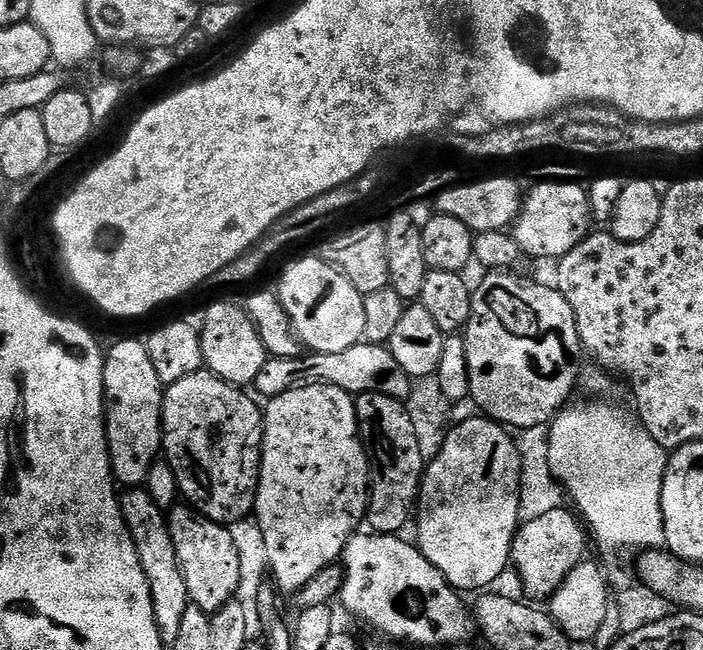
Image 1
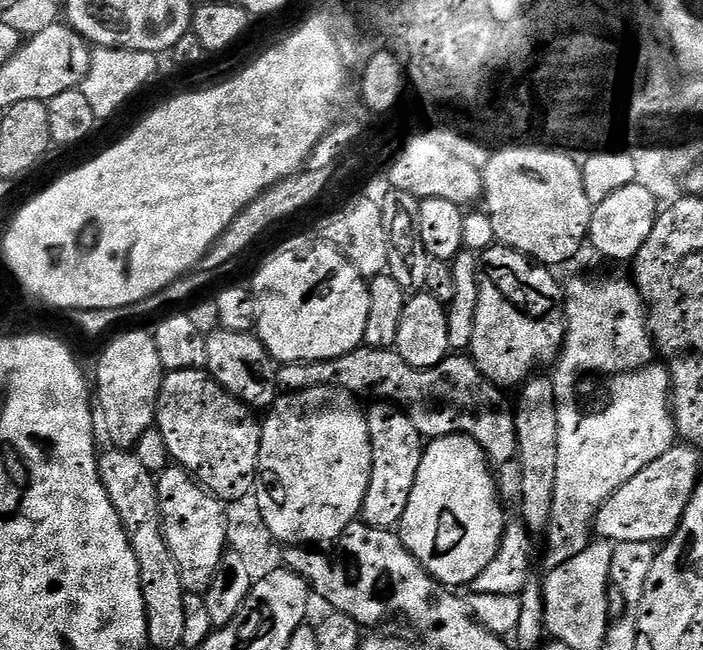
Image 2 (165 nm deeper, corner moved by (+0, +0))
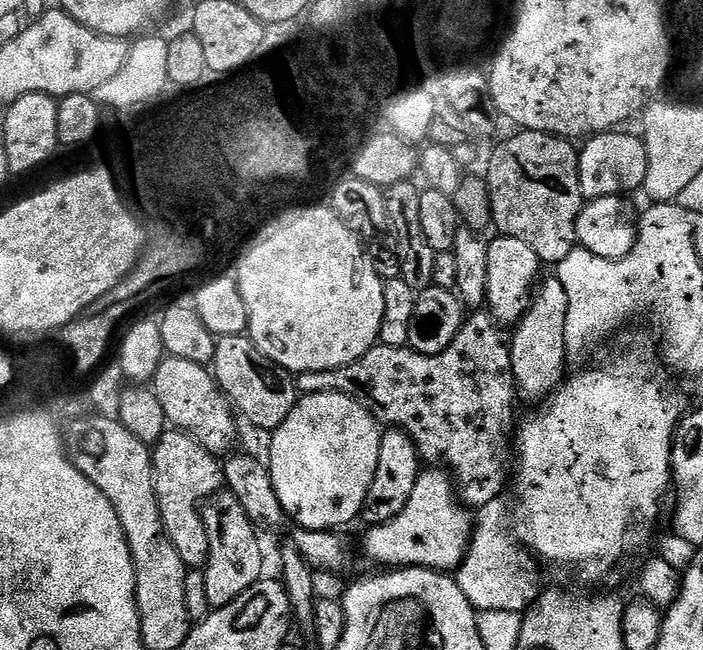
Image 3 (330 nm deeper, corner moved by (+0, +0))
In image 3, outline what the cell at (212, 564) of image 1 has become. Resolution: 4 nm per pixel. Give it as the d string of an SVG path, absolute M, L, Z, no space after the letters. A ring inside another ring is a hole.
M175 430L165 431L164 437L151 449L151 454L152 485L163 535L174 546L185 569L203 569L208 562L208 539L200 500L208 502L215 497L212 495L216 492L216 483L219 485L222 480L221 461L194 443L184 432Z

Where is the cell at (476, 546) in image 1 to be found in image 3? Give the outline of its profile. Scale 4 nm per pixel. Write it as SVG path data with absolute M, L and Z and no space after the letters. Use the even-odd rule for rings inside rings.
M436 470L421 471L414 482L414 490L410 490L410 498L402 510L390 522L377 524L367 529L364 536L364 552L372 560L380 564L388 564L389 569L397 568L431 568L445 574L451 573L460 567L464 555L468 550L468 541L472 534L473 517L464 511L452 493L452 484L447 475Z

